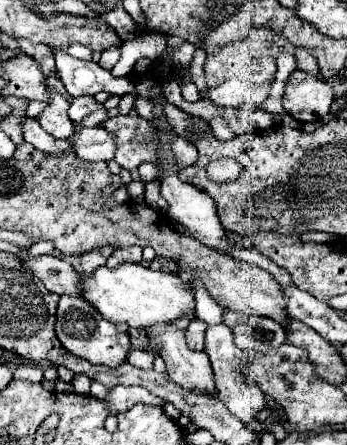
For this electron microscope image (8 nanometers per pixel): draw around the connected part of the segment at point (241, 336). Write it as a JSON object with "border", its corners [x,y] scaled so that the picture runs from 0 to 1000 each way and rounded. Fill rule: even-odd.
{"border":[[[648,697],[648,728],[677,755],[677,773],[695,787],[781,787],[821,769],[821,742],[781,715],[677,706]]]}

